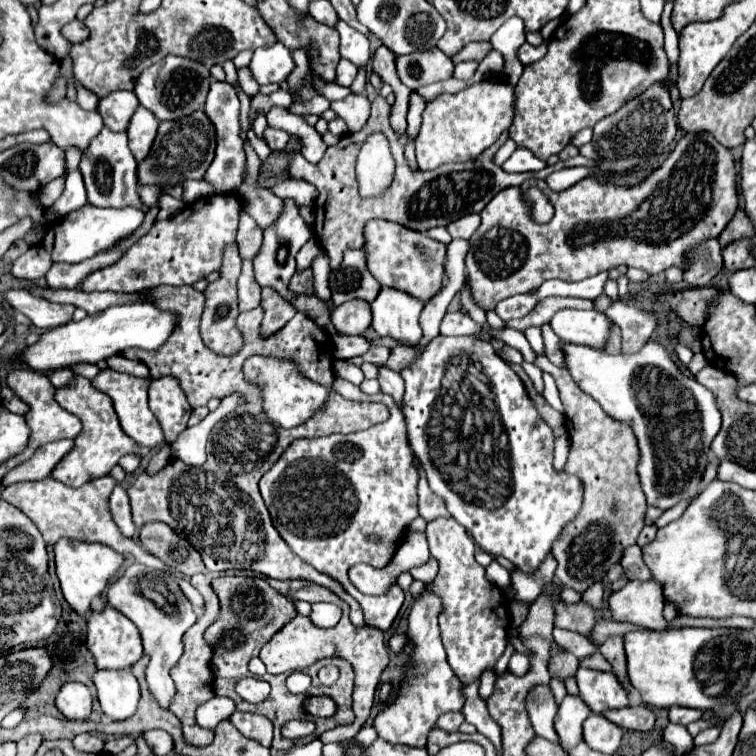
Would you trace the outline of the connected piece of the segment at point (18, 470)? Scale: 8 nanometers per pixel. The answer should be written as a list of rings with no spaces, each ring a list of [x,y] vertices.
[[[56,440],[50,444],[44,444],[42,448],[36,450],[36,454],[16,466],[12,472],[8,472],[2,480],[4,486],[10,486],[14,482],[26,482],[26,480],[42,480],[46,476],[50,476],[50,472],[54,470],[54,466],[68,454],[68,450],[74,446],[74,440]]]

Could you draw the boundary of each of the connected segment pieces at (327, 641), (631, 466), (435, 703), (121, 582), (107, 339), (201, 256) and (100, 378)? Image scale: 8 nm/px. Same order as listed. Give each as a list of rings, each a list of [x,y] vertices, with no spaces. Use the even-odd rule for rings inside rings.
[[[276,580],[276,582],[282,584],[282,586],[286,584],[286,588],[282,588],[278,592],[284,594],[286,598],[290,598],[290,600],[304,600],[304,602],[312,602],[312,604],[316,604],[316,602],[334,602],[334,604],[338,604],[342,608],[342,620],[334,628],[318,628],[316,624],[312,624],[310,618],[302,618],[302,616],[294,618],[280,632],[276,632],[276,636],[262,648],[260,658],[266,664],[266,668],[268,668],[270,674],[284,674],[284,672],[294,672],[294,670],[304,670],[304,668],[310,668],[312,664],[316,664],[318,660],[332,658],[332,656],[348,660],[352,664],[355,674],[352,710],[356,714],[356,718],[348,726],[336,726],[336,728],[324,732],[320,736],[320,740],[324,744],[350,740],[350,738],[356,736],[356,732],[368,720],[370,708],[374,704],[374,690],[376,690],[378,678],[384,672],[384,668],[388,666],[388,650],[384,646],[382,630],[368,628],[368,626],[354,626],[350,622],[350,618],[348,618],[348,612],[350,612],[348,604],[342,598],[338,598],[334,592],[330,592],[330,590],[328,592],[306,592],[304,586],[310,584],[308,580]],[[268,654],[270,654],[270,658],[268,658]]]
[[[538,356],[536,366],[556,378],[566,412],[566,430],[572,446],[562,472],[578,476],[584,484],[584,504],[576,520],[564,526],[564,532],[560,532],[550,552],[558,562],[558,582],[582,594],[594,582],[606,580],[604,574],[620,562],[624,548],[636,542],[644,526],[646,502],[636,474],[638,446],[632,430],[612,420],[596,400],[588,398],[588,394],[576,386],[572,376],[568,376],[568,370],[554,366],[546,356]],[[612,506],[616,506],[616,512],[612,512]]]
[[[424,596],[424,600],[416,600],[410,612],[408,638],[416,646],[416,650],[410,668],[406,670],[408,680],[402,684],[402,690],[394,698],[394,702],[384,706],[374,720],[378,736],[392,744],[424,748],[426,736],[434,726],[434,722],[438,720],[438,716],[444,712],[460,712],[460,708],[464,706],[464,696],[460,692],[462,682],[456,678],[450,664],[446,662],[446,652],[442,648],[440,630],[436,624],[438,614],[440,614],[440,600],[436,600],[436,596]]]
[[[136,562],[124,572],[122,578],[118,578],[108,588],[106,596],[108,596],[110,606],[122,612],[126,618],[130,618],[140,630],[144,652],[150,656],[150,664],[146,670],[148,686],[160,706],[170,704],[176,692],[172,690],[174,682],[170,678],[170,668],[176,666],[182,656],[184,632],[196,622],[196,614],[190,600],[184,596],[176,578],[168,570],[156,570],[156,568],[136,564]]]
[[[120,304],[106,308],[98,314],[86,316],[80,322],[68,322],[60,328],[44,330],[32,346],[26,346],[20,352],[20,362],[24,362],[28,368],[38,372],[52,372],[58,368],[68,368],[76,362],[90,362],[96,364],[98,360],[110,358],[114,354],[120,354],[124,348],[142,348],[142,350],[156,350],[160,344],[168,340],[176,326],[176,318],[170,312],[160,312],[152,304]]]
[[[214,194],[188,204],[168,220],[156,220],[148,234],[134,242],[124,256],[82,282],[84,292],[140,292],[154,286],[184,286],[206,278],[222,266],[224,246],[236,240],[240,200],[234,194]]]
[[[104,368],[98,372],[98,376],[92,380],[92,384],[102,392],[110,394],[112,402],[114,402],[114,410],[120,418],[120,424],[122,424],[122,430],[134,438],[140,446],[160,446],[164,444],[164,434],[160,432],[160,424],[158,420],[154,418],[154,414],[150,412],[148,408],[148,378],[138,378],[138,376],[130,376],[130,374],[124,374],[124,372],[116,372],[116,370],[110,370],[110,368]]]

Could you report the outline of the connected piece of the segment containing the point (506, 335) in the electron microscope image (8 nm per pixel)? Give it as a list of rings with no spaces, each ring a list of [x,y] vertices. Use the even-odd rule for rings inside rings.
[[[487,322],[482,324],[482,328],[493,338],[502,340],[505,344],[519,350],[526,362],[534,363],[536,353],[532,350],[523,332],[508,328],[493,330]]]

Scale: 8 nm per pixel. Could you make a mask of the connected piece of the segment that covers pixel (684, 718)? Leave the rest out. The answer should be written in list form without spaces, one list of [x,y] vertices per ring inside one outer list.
[[[672,706],[672,708],[668,708],[668,718],[670,718],[670,722],[678,722],[678,724],[688,726],[690,722],[700,720],[700,718],[702,718],[702,712],[700,712],[700,710],[694,710],[694,708]]]

